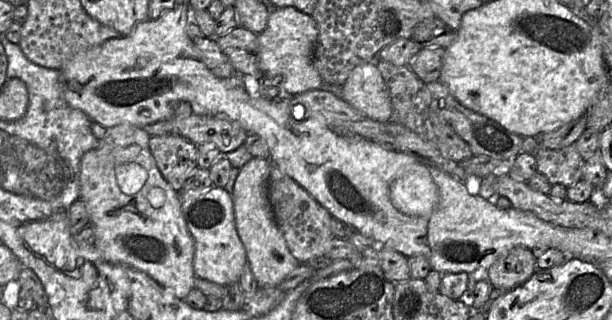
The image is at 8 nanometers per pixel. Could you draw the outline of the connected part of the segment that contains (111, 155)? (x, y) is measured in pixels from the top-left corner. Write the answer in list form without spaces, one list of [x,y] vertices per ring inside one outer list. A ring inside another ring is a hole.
[[[125,124],[116,125],[106,129],[107,132],[104,138],[100,140],[96,148],[87,151],[83,155],[80,164],[80,198],[86,205],[90,217],[90,224],[95,232],[95,247],[99,249],[103,257],[108,262],[126,265],[146,273],[161,286],[171,291],[178,299],[183,300],[190,290],[195,287],[197,277],[193,269],[194,241],[182,213],[180,195],[160,173],[149,148],[149,140],[151,136],[145,131],[145,129]]]

